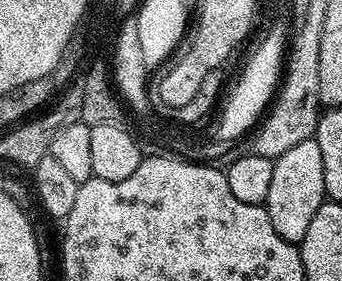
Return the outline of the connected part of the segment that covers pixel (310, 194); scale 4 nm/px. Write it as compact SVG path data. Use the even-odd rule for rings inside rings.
M316 138L300 141L299 145L292 146L287 153L275 160L271 173L271 189L263 205L279 237L283 237L289 243L300 244L311 226L311 217L315 217L315 209L319 209L319 205L326 202L326 199L323 153Z

